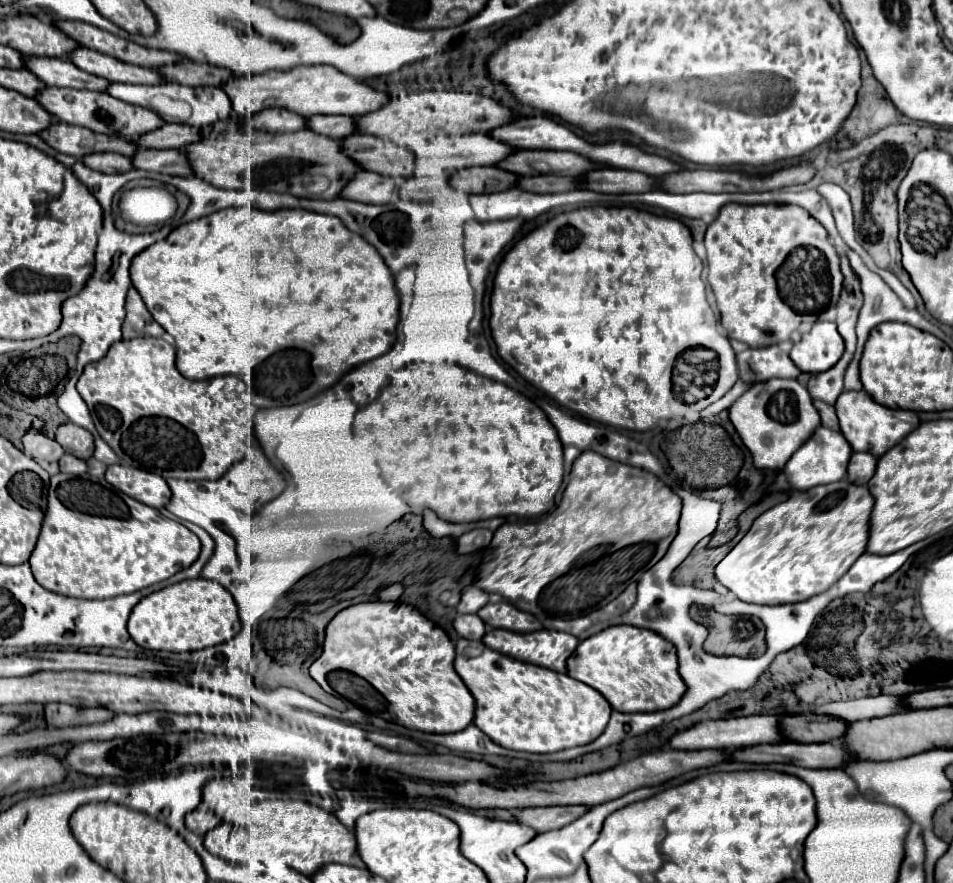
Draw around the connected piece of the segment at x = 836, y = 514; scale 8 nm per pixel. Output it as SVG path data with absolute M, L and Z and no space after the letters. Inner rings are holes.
M846 480L814 486L806 492L794 492L786 502L776 504L754 520L752 530L748 530L732 552L716 566L716 580L750 604L792 604L822 594L848 572L860 554L864 554L872 506L874 498L870 496L868 486Z

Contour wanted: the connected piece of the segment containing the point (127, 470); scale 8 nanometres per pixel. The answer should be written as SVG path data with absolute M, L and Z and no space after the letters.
M114 464L108 466L106 482L112 484L116 490L124 492L126 496L156 510L162 510L170 502L170 488L166 480L148 470Z

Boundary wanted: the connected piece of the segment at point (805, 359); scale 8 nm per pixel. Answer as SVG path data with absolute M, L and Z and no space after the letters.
M816 322L812 330L794 344L790 360L798 366L800 372L814 374L834 366L840 360L842 352L844 342L834 322Z

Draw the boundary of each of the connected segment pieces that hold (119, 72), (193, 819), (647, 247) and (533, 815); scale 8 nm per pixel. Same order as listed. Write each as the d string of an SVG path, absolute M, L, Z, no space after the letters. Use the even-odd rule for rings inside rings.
M90 48L74 50L70 54L70 60L74 60L74 64L80 66L84 72L108 78L110 82L126 82L126 84L162 84L162 82L166 84L168 82L158 70L132 66L128 62L116 60L112 56L106 56Z
M198 806L196 810L192 810L186 816L186 826L188 826L190 832L194 832L198 836L206 836L206 832L210 832L212 828L218 826L218 818L206 806Z
M586 206L586 208L572 210L572 212L562 212L560 216L548 220L546 224L538 226L536 230L526 234L522 240L518 240L498 266L498 272L494 278L494 290L492 290L492 318L490 318L492 338L496 342L498 354L522 378L526 378L532 386L550 394L560 406L564 406L576 414L582 414L588 420L602 422L602 424L608 424L614 428L644 432L644 430L654 428L654 424L662 418L674 418L674 416L684 416L688 412L700 412L714 400L722 398L738 380L734 350L730 346L730 340L718 332L716 316L706 300L706 286L700 278L702 268L704 268L702 260L696 256L696 252L692 248L690 228L684 222L680 222L678 218L656 216L656 214L650 214L650 212L632 208L632 206ZM694 346L704 346L718 354L720 378L718 378L712 394L706 396L702 402L684 404L684 402L676 400L672 394L672 366L674 366L676 356L684 348L694 348Z
M548 806L548 808L524 808L518 812L518 822L534 826L536 832L548 832L554 828L562 828L582 814L586 814L592 806Z

